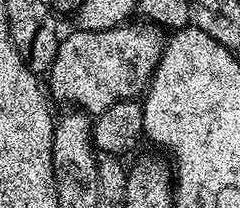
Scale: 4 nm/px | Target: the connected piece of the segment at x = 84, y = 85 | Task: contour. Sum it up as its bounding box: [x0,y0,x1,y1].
[47,23,165,115]

